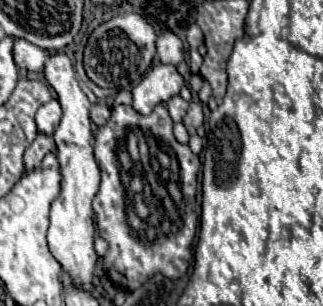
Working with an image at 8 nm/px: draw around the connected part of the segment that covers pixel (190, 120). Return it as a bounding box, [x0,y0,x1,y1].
[183,102,203,134]

